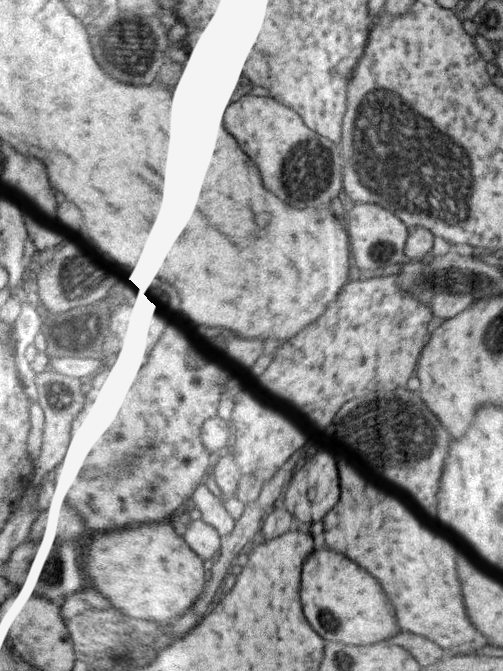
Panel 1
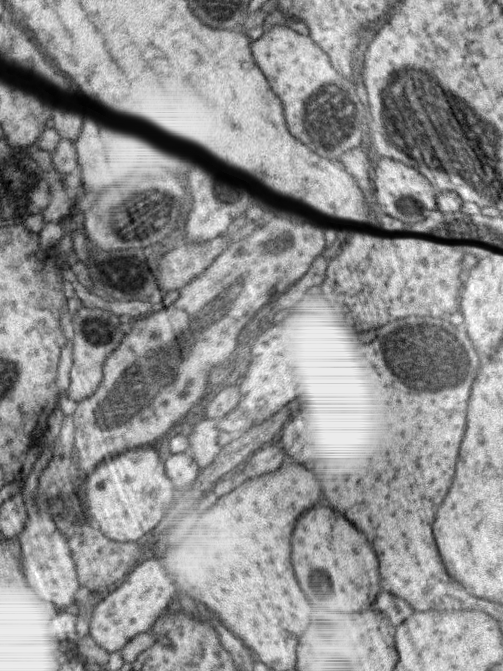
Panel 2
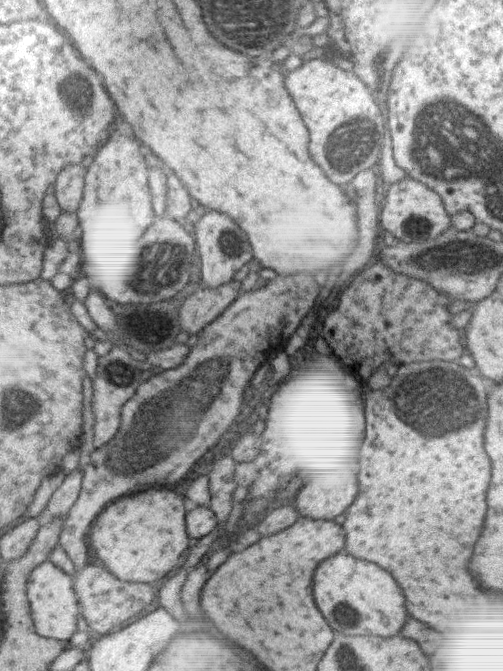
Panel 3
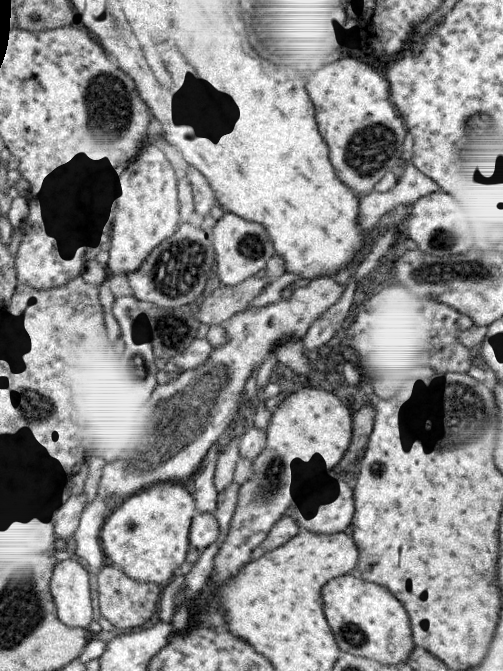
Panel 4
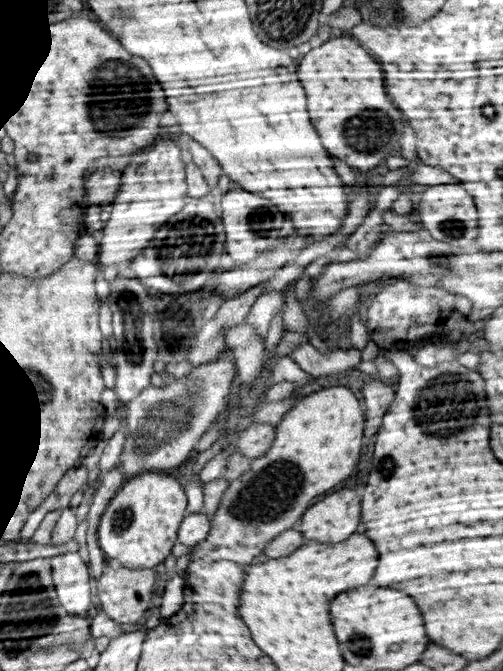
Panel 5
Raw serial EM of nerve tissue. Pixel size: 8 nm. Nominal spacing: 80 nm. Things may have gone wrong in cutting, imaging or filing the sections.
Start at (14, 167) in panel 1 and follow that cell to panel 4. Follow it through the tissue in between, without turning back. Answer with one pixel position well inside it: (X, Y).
(146, 213)

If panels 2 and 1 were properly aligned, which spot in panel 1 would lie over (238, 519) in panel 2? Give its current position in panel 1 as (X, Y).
(257, 590)

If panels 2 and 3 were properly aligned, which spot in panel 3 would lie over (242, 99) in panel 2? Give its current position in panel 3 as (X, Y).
(271, 122)

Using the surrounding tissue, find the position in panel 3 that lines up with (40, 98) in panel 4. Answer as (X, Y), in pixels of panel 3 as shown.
(12, 100)

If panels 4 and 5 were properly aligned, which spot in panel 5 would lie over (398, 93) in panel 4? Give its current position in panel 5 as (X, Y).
(401, 82)

